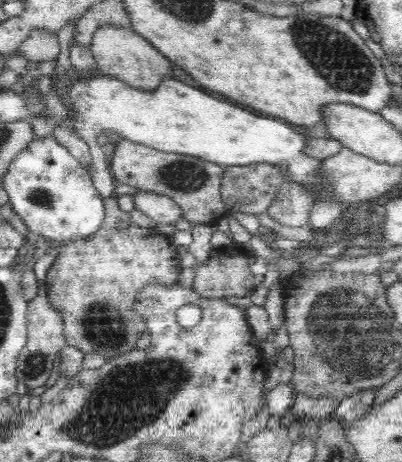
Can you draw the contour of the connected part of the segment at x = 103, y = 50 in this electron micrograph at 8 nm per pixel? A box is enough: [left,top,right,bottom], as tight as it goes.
[89,26,172,91]

